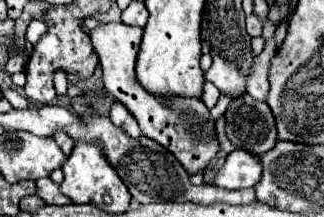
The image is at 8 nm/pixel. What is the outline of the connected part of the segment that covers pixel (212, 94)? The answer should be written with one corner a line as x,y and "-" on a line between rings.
205,80
205,84
203,84
201,100
203,100
203,102
209,102
209,108
213,108
213,104
219,100
219,90
217,90
211,82
207,82
207,80

